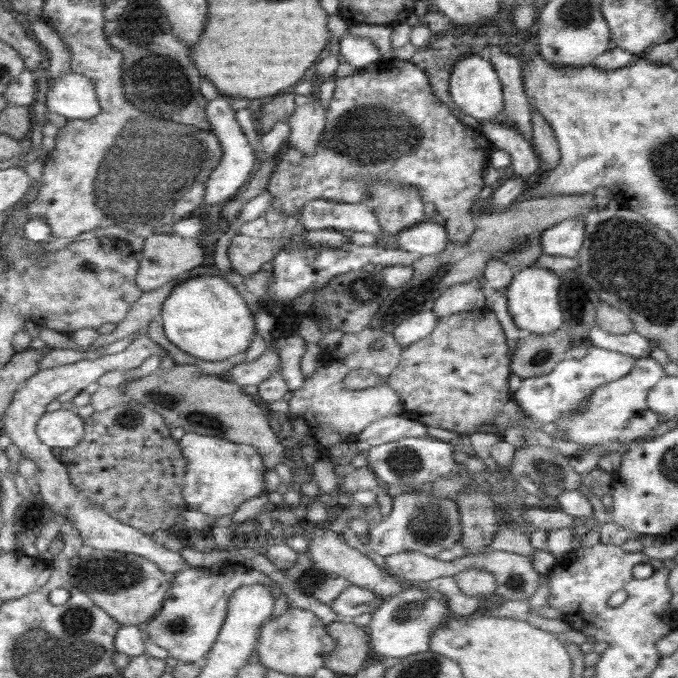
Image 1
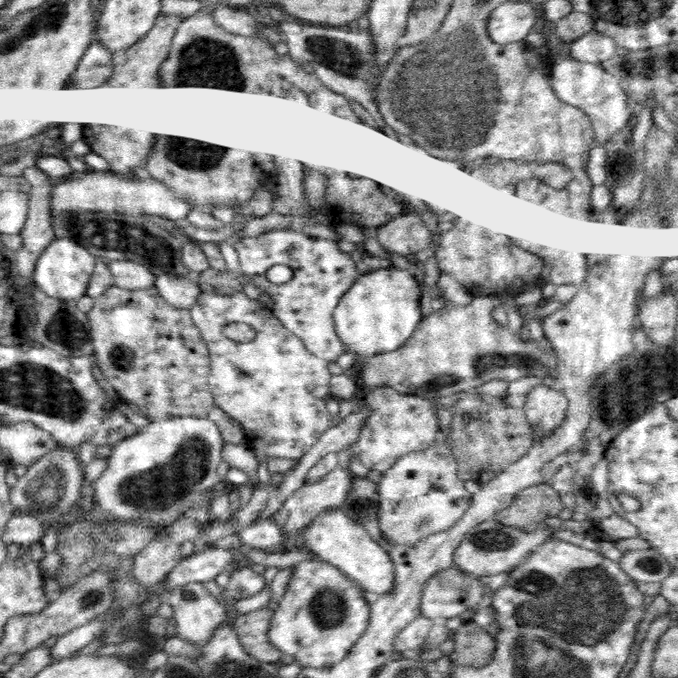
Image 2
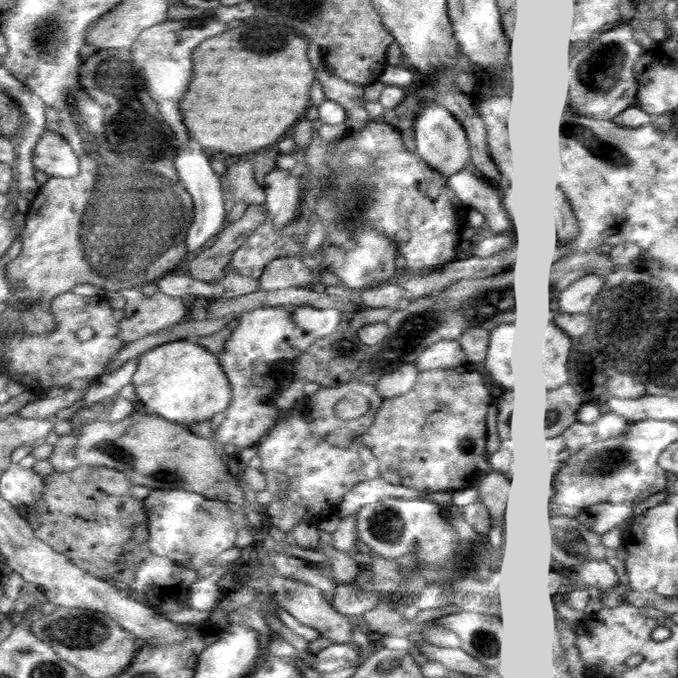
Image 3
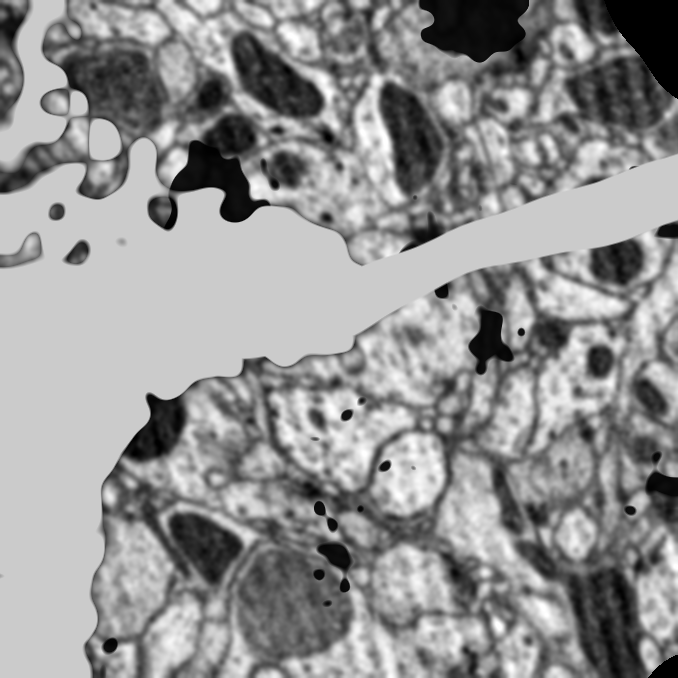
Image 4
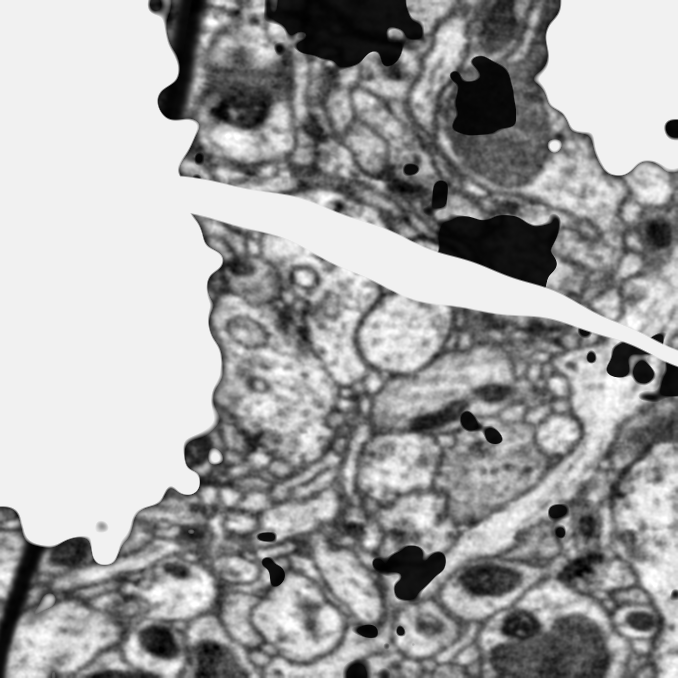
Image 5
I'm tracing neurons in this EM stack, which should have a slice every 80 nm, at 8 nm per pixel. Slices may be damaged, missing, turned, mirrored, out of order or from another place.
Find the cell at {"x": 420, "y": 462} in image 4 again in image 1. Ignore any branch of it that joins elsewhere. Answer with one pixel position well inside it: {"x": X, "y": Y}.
{"x": 204, "y": 316}

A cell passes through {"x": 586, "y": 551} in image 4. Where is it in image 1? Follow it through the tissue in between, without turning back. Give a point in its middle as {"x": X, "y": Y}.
{"x": 62, "y": 429}

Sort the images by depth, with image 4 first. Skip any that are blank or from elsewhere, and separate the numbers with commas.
4, 2, 5, 3, 1

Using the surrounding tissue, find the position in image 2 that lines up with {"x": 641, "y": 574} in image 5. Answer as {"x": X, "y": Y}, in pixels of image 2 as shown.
{"x": 645, "y": 524}

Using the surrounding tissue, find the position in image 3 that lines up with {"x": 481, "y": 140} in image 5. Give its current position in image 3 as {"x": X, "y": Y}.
{"x": 146, "y": 241}

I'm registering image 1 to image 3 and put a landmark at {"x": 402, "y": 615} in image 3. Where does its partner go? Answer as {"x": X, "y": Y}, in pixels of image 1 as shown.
{"x": 429, "y": 556}

